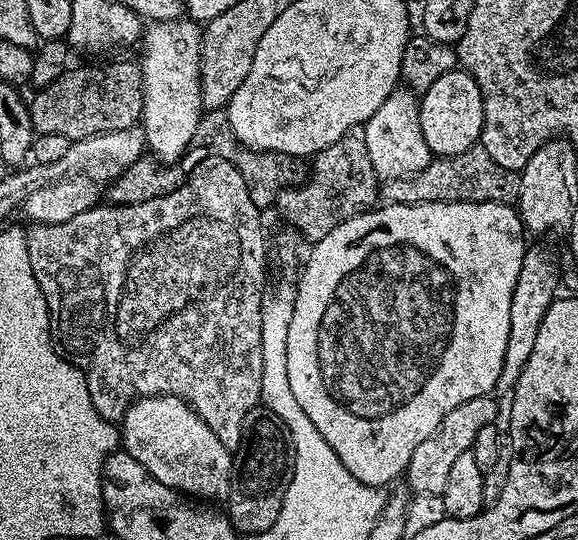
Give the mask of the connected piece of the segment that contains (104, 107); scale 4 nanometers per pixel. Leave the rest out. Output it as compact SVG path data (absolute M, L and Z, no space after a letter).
M139 61L116 62L113 66L80 66L64 71L58 80L49 86L41 86L30 98L28 111L32 117L32 128L36 134L50 136L66 136L69 140L89 138L95 134L114 132L122 128L130 128L141 121L144 113L144 81Z

